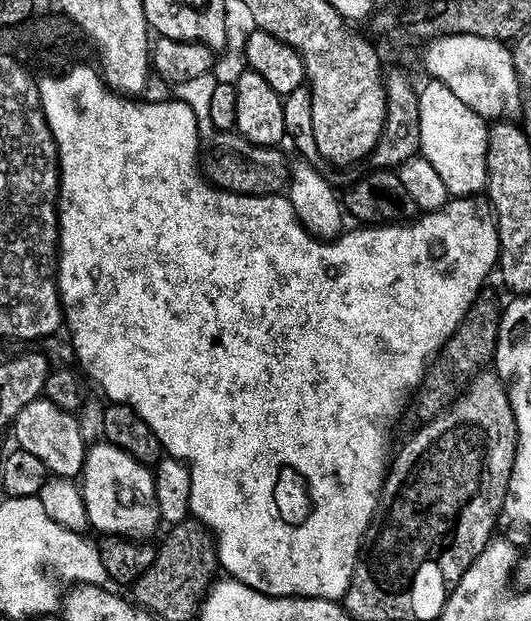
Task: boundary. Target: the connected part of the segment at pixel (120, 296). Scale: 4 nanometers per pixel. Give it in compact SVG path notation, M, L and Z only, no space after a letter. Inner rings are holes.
M74 65L67 73L59 77L46 77L38 81L38 94L42 100L42 110L46 116L48 127L54 136L58 148L58 294L62 300L62 315L65 328L70 328L70 341L74 344L74 353L82 364L81 372L87 378L91 377L102 388L102 393L110 403L131 405L152 427L156 439L160 439L163 450L171 457L186 462L190 468L192 479L192 495L190 496L190 511L197 520L201 521L214 535L218 551L218 564L223 570L227 569L233 580L244 583L256 591L269 597L323 597L326 601L338 601L345 598L350 580L354 574L354 564L358 562L358 551L362 548L362 538L366 528L374 519L378 510L378 498L382 496L382 485L386 481L388 462L392 457L390 449L390 432L394 429L394 420L402 413L406 400L423 384L428 373L432 358L441 350L444 342L456 331L456 327L464 319L464 315L473 307L486 276L495 272L498 263L498 226L491 214L485 208L478 209L477 200L473 196L455 197L447 200L444 209L435 213L423 212L409 223L396 225L366 225L365 227L347 228L332 241L324 241L310 236L310 232L298 221L296 211L292 207L289 196L259 195L247 197L239 193L228 193L225 189L211 183L200 168L200 138L198 124L192 115L192 109L183 101L142 101L146 99L131 99L129 96L116 93L102 80L99 70L91 67L85 69L82 65Z

